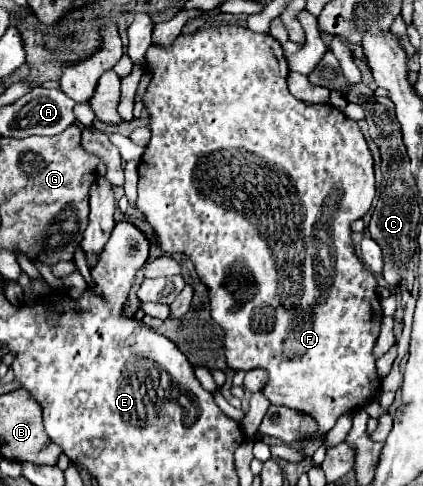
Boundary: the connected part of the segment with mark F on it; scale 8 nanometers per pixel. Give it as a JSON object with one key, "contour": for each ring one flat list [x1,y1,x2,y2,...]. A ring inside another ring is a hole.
{"contour":[[230,25,230,27,220,27,220,29,210,29,210,31,198,31,194,35,180,35,178,41,172,45,172,47,156,47,152,45,150,47,150,53,146,55,148,57,148,69,152,71,152,85,148,89,148,95,146,95,146,109,150,113,150,131,152,131,152,139,140,159,140,181,138,181,138,209,144,213,146,221,150,223,152,227,152,233,154,233,154,239,156,239,156,245,160,247,160,251,168,253,168,255,186,255,188,259,192,259,194,263,194,269,196,269,196,275,198,279,206,285,208,289,208,297,210,297,210,315,212,319,222,327,224,331,224,355,226,355,226,365,234,371,250,371,250,369,264,369,268,371,268,377,266,377,266,383,262,387,262,393,266,395,266,399,272,403,272,405,284,405,288,409,294,409,302,415,310,415,314,421,316,421,316,431,312,435,306,435,302,441,306,439,316,439,316,437,324,437,338,421,338,417,346,415,346,413,356,413,358,409,362,409,364,405,368,405,368,401,372,403,372,399,376,397,382,381,378,377,378,371,376,371,376,357,372,353,374,349,374,343,380,335,380,325,382,325,382,307,380,307,380,299,376,295,376,279,374,275,364,269,362,261,356,257,354,249,352,249,352,229,350,229,350,223,360,219,370,207,372,207,372,201,374,201,374,195,376,195,376,179,374,179,374,159,372,159,372,153,368,149,368,143,358,127,356,121,348,119,342,111,338,111,334,105,306,105,302,101,298,101,296,97,290,95,288,87,286,87,286,77,290,73,288,69,288,63,284,61,284,51,280,47,280,43,270,37,270,35,260,35,260,33,252,33,250,29,246,27,236,27,236,25]]}

